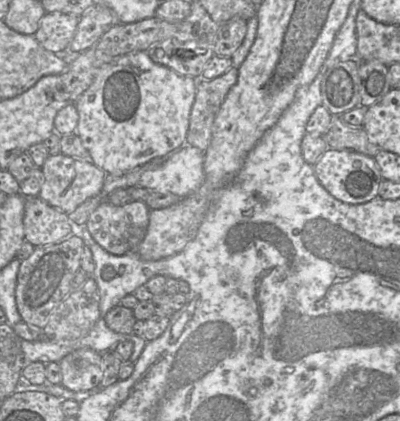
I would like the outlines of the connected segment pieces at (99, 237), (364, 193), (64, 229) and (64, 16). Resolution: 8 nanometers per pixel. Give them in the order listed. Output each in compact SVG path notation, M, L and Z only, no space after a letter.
M131 200L120 206L101 203L89 216L85 226L92 238L108 253L124 255L136 251L144 239L149 224L150 208L143 201Z
M328 148L313 166L320 184L336 199L349 204L363 204L379 197L383 180L381 171L372 156L353 150Z
M26 197L25 240L34 247L56 244L74 233L68 214L37 197Z
M46 12L33 36L46 50L63 54L68 51L75 35L79 17L67 13Z

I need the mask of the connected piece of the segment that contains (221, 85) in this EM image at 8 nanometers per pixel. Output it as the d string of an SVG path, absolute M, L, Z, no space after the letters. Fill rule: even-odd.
M234 66L211 80L198 80L189 118L186 145L197 147L205 153L212 139L215 117L237 80L238 68Z

